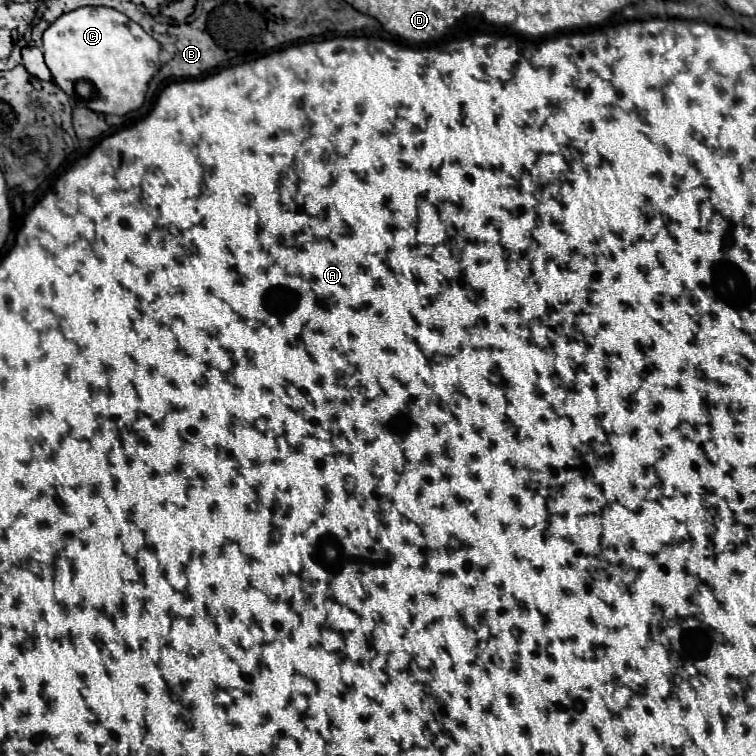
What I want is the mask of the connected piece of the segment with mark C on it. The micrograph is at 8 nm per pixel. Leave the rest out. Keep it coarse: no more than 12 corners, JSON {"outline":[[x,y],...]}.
{"outline":[[109,7],[43,33],[53,81],[95,113],[139,109],[159,43]]}

